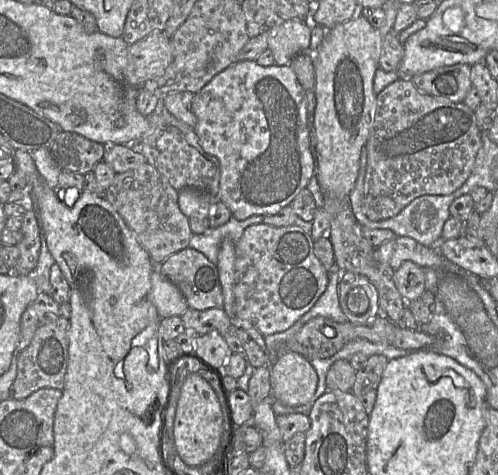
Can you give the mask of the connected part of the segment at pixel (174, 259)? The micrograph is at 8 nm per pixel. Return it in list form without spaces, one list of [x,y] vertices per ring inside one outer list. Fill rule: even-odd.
[[[187,247],[170,255],[159,268],[178,287],[189,308],[199,311],[223,308],[217,267],[201,252]]]

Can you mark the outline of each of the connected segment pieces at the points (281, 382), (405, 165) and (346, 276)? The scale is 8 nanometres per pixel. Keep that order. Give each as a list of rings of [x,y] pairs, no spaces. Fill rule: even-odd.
[[[287,352],[270,367],[271,396],[289,407],[308,403],[314,396],[318,375],[302,355]]]
[[[399,78],[386,86],[376,95],[375,114],[370,136],[366,142],[368,152],[364,190],[362,194],[362,210],[371,221],[382,221],[399,214],[414,199],[424,195],[448,195],[460,188],[468,179],[474,167],[476,156],[482,146],[482,132],[477,126],[475,111],[464,102],[451,102],[444,98],[431,96],[419,91],[411,79]]]
[[[342,272],[339,284],[339,305],[350,323],[363,325],[370,322],[372,319],[378,316],[379,313],[379,296],[375,286],[369,281],[369,279],[361,274],[353,272]],[[354,287],[362,287],[369,298],[369,309],[362,315],[354,315],[347,307],[346,300],[348,292]]]

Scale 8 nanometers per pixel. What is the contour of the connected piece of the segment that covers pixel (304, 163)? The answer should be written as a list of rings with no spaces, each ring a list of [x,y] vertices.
[[[237,61],[214,76],[200,91],[194,94],[192,109],[197,119],[194,129],[199,139],[199,144],[206,153],[214,156],[219,162],[220,181],[217,199],[227,206],[231,216],[235,219],[241,221],[254,215],[276,214],[283,207],[289,206],[298,193],[308,186],[315,173],[315,156],[312,148],[307,97],[290,65],[278,66],[274,64],[265,67],[259,65],[256,61]]]

